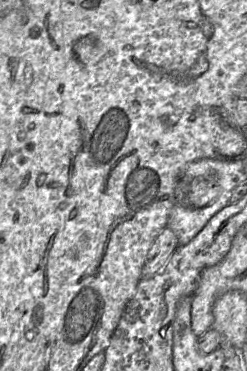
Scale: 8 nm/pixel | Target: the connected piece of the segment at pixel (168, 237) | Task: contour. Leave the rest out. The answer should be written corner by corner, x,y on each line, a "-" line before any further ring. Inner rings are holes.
165,227
148,251
141,271
141,279
149,278
159,272
178,246
178,239
175,233
170,228

